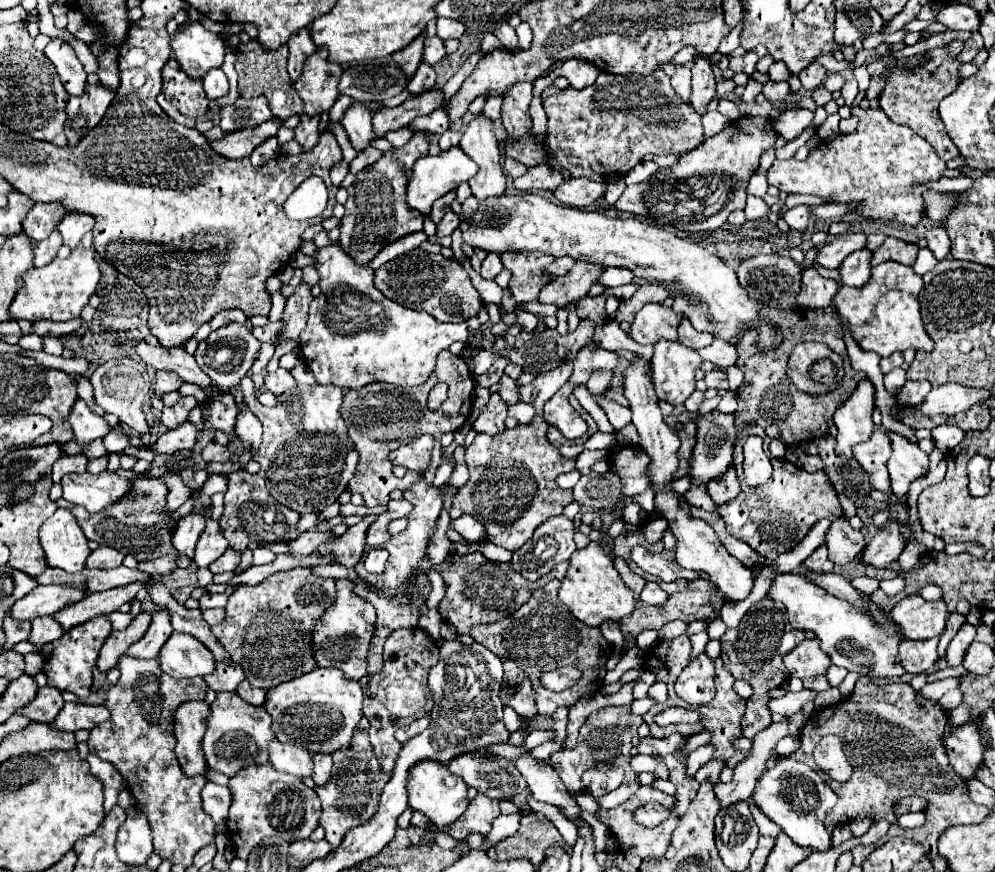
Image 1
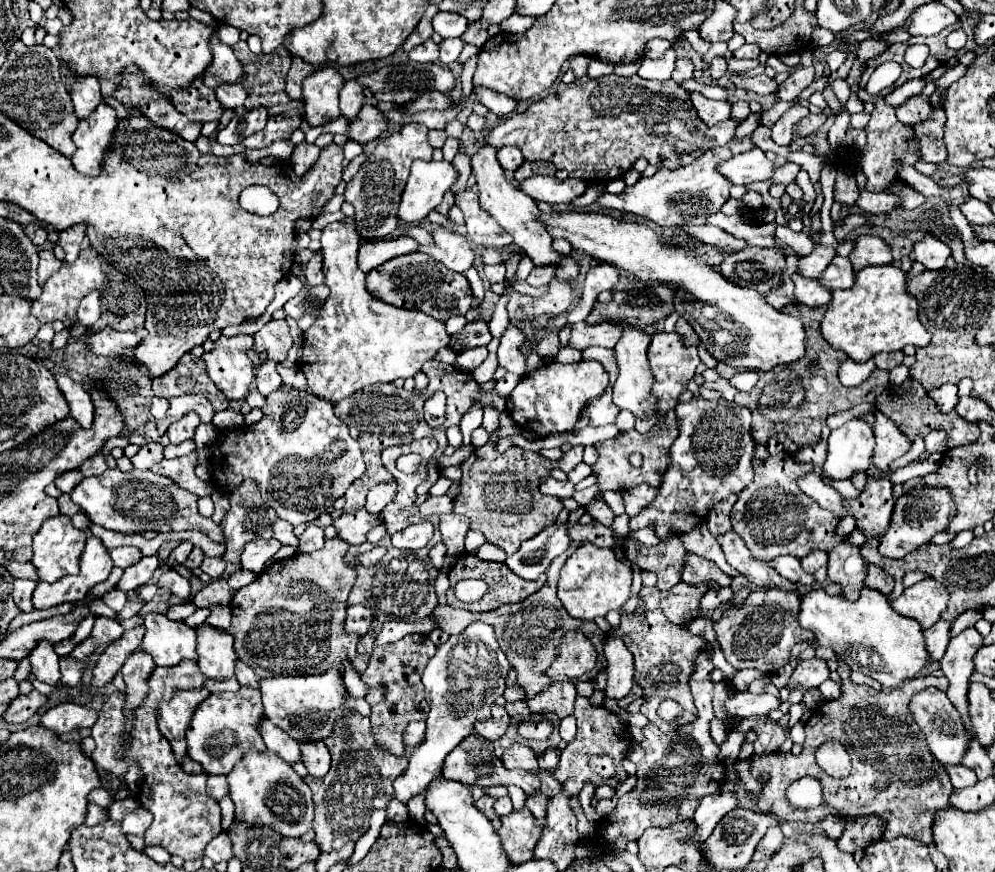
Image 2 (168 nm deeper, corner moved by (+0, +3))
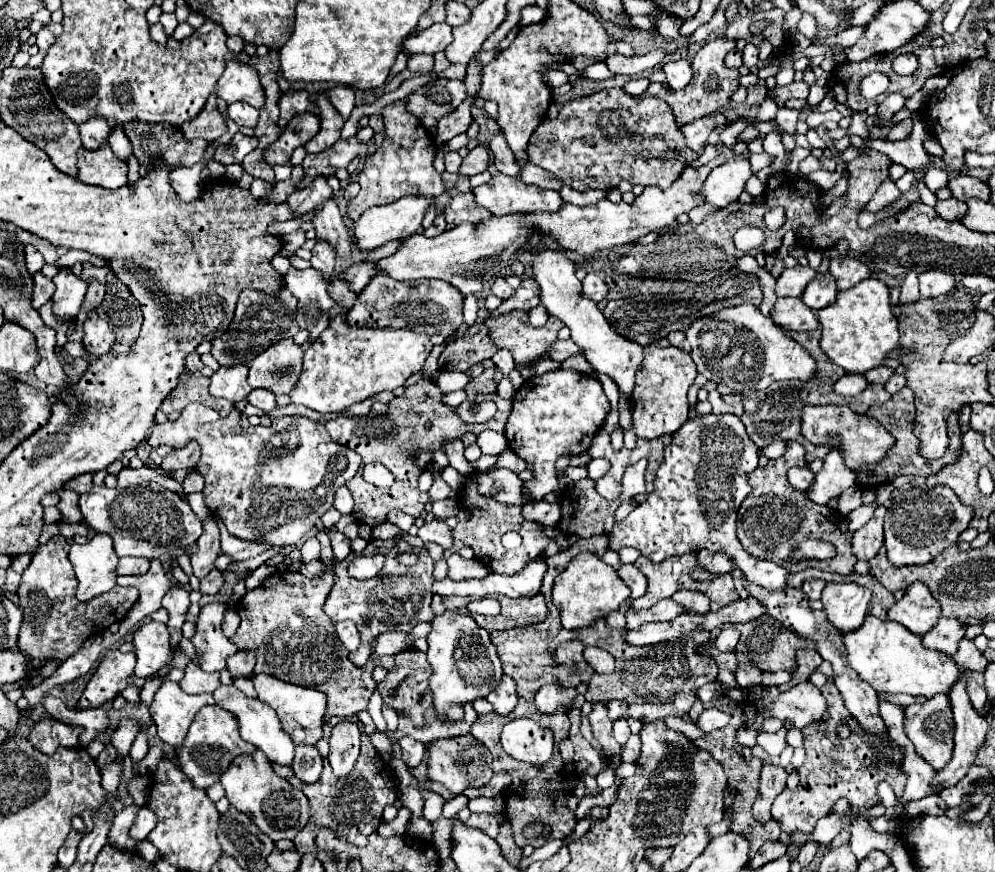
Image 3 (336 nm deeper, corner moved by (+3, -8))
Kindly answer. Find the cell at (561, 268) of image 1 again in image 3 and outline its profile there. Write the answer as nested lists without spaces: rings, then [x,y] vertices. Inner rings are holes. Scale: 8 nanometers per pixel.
[[[528,278],[528,280],[522,280],[518,290],[508,300],[504,300],[494,312],[488,312],[484,318],[510,314],[512,310],[526,310],[528,312],[528,310],[536,308],[538,304],[540,304],[540,286],[536,286],[534,278]]]

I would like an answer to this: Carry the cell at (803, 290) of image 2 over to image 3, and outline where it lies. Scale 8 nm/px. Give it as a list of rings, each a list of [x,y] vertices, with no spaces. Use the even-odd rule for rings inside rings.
[[[778,298],[770,310],[772,320],[786,332],[812,332],[818,328],[816,312],[800,298]]]

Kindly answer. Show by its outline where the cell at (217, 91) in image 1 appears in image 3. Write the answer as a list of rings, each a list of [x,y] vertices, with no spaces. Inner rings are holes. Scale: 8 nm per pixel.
[[[232,102],[228,106],[228,116],[238,124],[238,126],[248,126],[254,128],[258,122],[258,110],[252,108],[248,102]]]

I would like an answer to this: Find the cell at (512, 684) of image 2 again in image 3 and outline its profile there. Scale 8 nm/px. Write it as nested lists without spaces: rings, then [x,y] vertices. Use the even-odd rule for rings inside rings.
[[[504,674],[504,678],[500,680],[500,684],[486,696],[486,700],[494,706],[494,710],[502,716],[510,714],[518,702],[518,694],[516,694],[516,682]]]

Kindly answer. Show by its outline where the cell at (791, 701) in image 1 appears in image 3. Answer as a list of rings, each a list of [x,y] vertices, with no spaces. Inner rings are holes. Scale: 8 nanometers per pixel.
[[[708,708],[708,710],[702,710],[702,714],[694,720],[694,724],[704,732],[704,734],[710,734],[722,726],[726,726],[730,720],[728,714],[716,710],[716,708]]]

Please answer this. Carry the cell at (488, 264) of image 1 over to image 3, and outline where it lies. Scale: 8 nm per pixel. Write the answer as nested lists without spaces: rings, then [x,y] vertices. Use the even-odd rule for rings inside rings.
[[[496,278],[496,282],[492,284],[492,294],[496,294],[496,296],[498,296],[498,298],[502,298],[502,300],[510,298],[510,296],[512,296],[512,292],[514,292],[514,288],[510,288],[510,286],[508,286],[508,282],[506,282],[504,278]]]

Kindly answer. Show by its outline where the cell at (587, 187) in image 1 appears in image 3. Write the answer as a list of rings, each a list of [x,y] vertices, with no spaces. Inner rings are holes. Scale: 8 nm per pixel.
[[[494,174],[488,184],[472,190],[478,206],[484,206],[492,216],[508,216],[516,212],[556,212],[564,200],[554,190],[542,190],[528,186],[518,178],[506,174]]]

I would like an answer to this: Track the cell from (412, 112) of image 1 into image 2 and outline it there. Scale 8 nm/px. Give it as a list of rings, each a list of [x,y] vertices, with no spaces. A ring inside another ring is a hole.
[[[365,105],[359,113],[359,119],[351,123],[351,131],[347,137],[363,145],[377,139],[381,133],[385,133],[389,125],[391,123],[387,119],[387,113],[379,111],[375,105]]]

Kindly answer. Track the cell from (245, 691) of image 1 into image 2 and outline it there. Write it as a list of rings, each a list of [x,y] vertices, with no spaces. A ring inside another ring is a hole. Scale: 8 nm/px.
[[[237,661],[237,667],[235,667],[235,675],[237,675],[237,681],[241,687],[255,687],[259,689],[259,679],[257,675],[251,671],[251,667],[247,667],[245,663]]]

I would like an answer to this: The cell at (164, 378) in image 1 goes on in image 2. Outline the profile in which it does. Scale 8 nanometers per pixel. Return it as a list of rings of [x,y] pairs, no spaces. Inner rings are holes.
[[[191,353],[183,355],[183,359],[179,359],[171,373],[167,371],[167,375],[153,379],[153,393],[163,399],[187,393],[201,393],[211,401],[211,405],[217,407],[217,411],[229,409],[229,399],[215,387],[215,383],[211,383],[205,371],[205,361],[197,359]]]

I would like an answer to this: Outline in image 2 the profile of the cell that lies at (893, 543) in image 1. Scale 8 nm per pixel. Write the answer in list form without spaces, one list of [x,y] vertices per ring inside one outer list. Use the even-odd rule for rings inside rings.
[[[915,487],[895,501],[895,509],[893,509],[889,529],[883,535],[879,535],[879,553],[883,557],[901,559],[903,555],[919,549],[925,543],[929,543],[929,539],[935,533],[941,533],[949,525],[951,517],[955,517],[955,503],[949,495],[949,489]]]

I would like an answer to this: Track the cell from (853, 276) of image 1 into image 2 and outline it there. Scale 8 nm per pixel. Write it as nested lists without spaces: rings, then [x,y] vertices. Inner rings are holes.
[[[835,257],[831,265],[825,269],[825,273],[819,277],[819,281],[827,289],[849,289],[855,283],[855,271],[851,267],[849,257]]]

